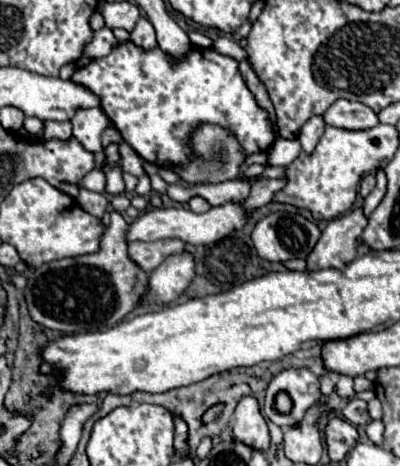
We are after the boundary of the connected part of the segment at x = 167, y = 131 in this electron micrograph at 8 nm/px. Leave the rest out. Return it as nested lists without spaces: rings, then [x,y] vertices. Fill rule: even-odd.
[[[123,42],[117,48],[113,48],[109,56],[91,60],[89,66],[79,68],[71,80],[93,90],[101,98],[101,108],[105,110],[109,120],[115,124],[123,140],[143,160],[153,162],[157,166],[185,164],[187,154],[191,154],[187,146],[189,136],[203,122],[219,124],[233,130],[233,134],[237,136],[237,140],[241,142],[247,154],[265,152],[275,140],[267,112],[257,106],[253,94],[247,90],[245,80],[237,70],[237,60],[217,54],[211,48],[193,48],[181,62],[173,62],[167,58],[165,52],[161,52],[161,48],[141,50],[133,46],[133,42]]]

